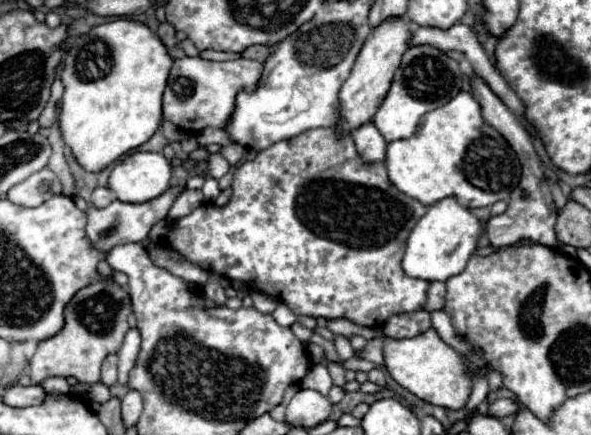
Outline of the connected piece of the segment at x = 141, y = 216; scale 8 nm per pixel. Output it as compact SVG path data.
M167 189L163 195L159 195L157 199L151 199L147 203L123 203L123 201L113 201L111 205L107 205L105 209L97 209L93 205L87 207L87 225L85 225L85 235L89 237L89 243L93 245L93 249L107 253L117 245L123 243L131 243L131 241L141 241L147 237L149 229L153 223L161 221L167 217L173 201L177 199L179 191L177 189Z

